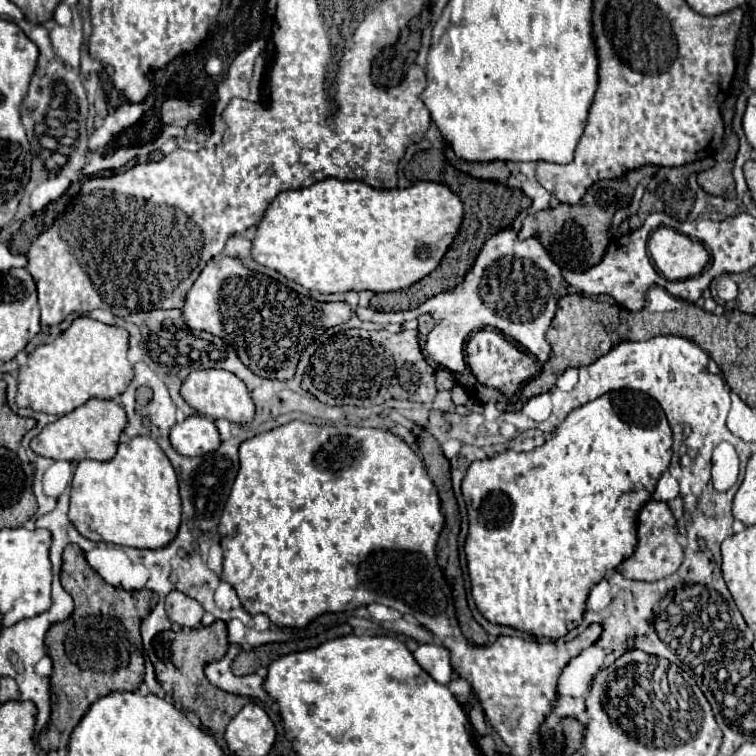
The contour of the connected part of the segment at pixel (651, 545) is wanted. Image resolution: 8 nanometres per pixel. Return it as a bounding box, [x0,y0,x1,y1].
[622,500,684,582]

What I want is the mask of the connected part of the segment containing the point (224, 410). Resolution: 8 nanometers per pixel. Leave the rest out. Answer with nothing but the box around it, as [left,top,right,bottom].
[182,370,256,424]

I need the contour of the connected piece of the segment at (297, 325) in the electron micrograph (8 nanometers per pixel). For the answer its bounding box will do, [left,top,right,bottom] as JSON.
[182,258,354,380]

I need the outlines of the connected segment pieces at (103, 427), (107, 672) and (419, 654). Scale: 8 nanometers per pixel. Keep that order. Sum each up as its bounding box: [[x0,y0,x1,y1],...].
[[30,398,128,462],[38,544,144,752],[412,644,452,684]]

